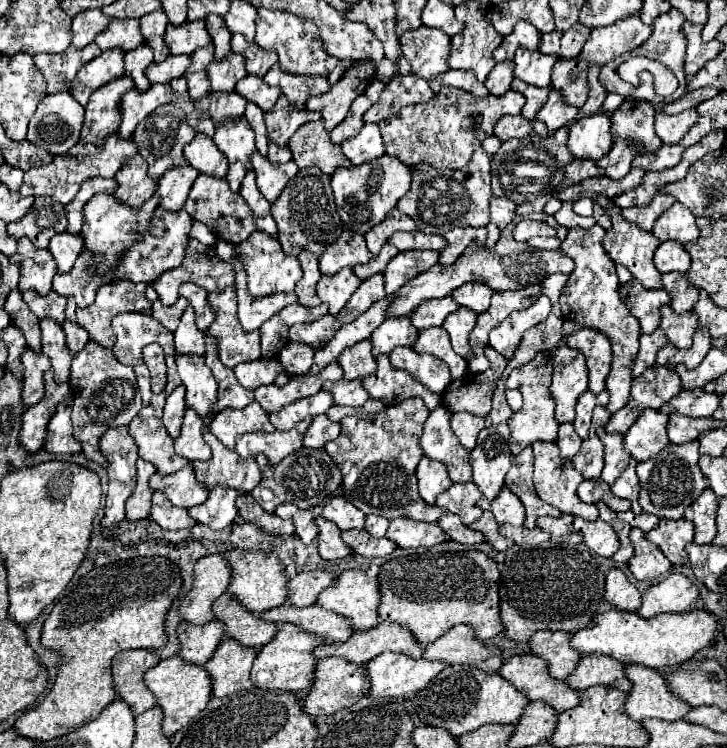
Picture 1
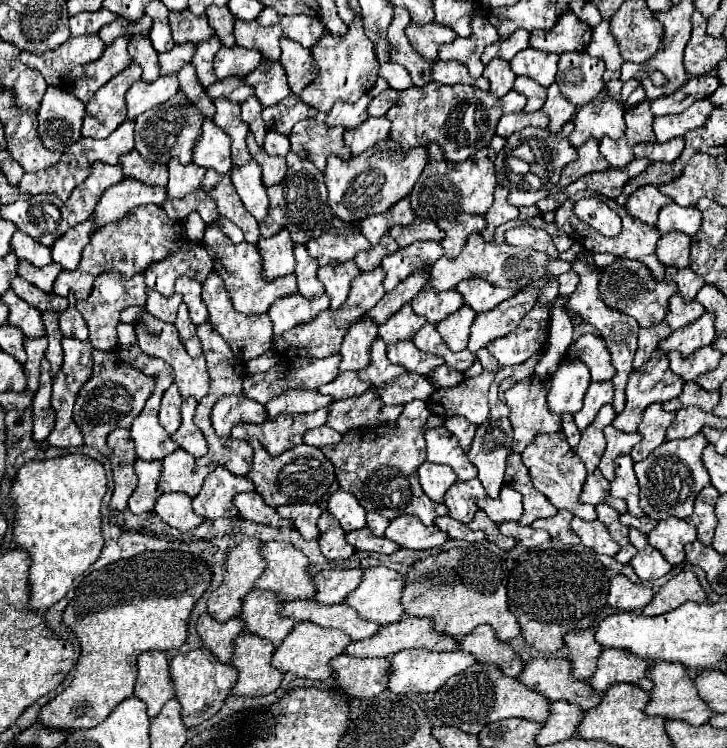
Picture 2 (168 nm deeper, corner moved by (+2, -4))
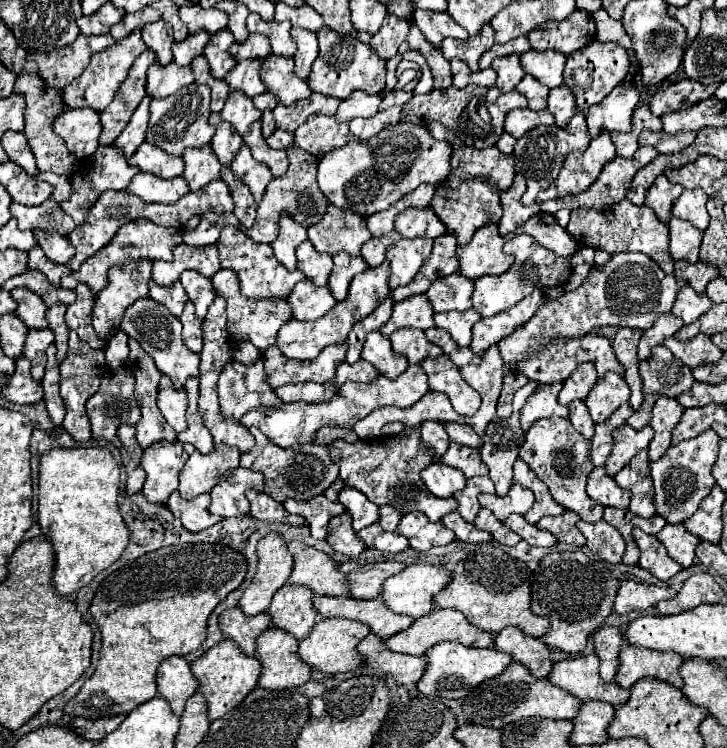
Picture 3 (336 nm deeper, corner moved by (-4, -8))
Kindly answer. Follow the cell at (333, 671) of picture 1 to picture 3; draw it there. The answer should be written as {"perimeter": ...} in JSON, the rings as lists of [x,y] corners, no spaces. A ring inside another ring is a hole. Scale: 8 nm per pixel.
{"perimeter":[[[370,633],[356,647],[366,657],[366,667],[392,673],[398,685],[416,683],[426,669],[426,655],[402,655],[384,647],[382,637]]]}

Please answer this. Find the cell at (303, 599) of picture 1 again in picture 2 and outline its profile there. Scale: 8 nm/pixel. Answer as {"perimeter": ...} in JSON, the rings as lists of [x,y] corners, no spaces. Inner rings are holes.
{"perimeter":[[[336,569],[336,571],[318,571],[312,577],[316,593],[312,599],[316,603],[332,605],[342,603],[344,597],[358,587],[362,579],[362,569]]]}

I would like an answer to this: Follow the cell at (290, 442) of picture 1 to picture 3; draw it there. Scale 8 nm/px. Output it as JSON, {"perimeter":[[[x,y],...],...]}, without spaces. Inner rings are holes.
{"perimeter":[[[410,365],[398,379],[388,379],[386,375],[378,375],[374,383],[354,383],[346,381],[334,399],[326,403],[284,403],[282,407],[260,407],[242,415],[240,423],[244,427],[258,427],[272,443],[278,447],[294,447],[312,443],[316,431],[322,425],[340,425],[340,427],[354,427],[356,421],[366,417],[378,407],[394,405],[394,407],[412,407],[422,395],[428,393],[428,379],[420,365]]]}

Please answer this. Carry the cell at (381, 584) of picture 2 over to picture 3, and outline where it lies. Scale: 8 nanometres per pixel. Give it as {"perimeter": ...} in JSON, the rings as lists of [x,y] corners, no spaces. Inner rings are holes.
{"perimeter":[[[416,563],[384,583],[382,599],[396,611],[414,619],[434,611],[434,595],[452,579],[452,571],[444,565]]]}

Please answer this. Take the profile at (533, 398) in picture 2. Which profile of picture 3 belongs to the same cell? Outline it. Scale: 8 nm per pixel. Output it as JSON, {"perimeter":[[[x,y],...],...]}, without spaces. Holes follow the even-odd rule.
{"perimeter":[[[552,383],[552,385],[538,385],[532,395],[528,395],[522,413],[520,413],[520,425],[524,431],[528,427],[544,417],[568,417],[568,407],[562,407],[558,403],[558,393],[562,385]]]}

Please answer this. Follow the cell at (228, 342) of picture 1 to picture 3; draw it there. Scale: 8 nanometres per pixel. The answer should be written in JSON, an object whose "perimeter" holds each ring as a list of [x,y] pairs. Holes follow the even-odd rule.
{"perimeter":[[[220,269],[212,277],[216,293],[222,293],[226,297],[226,311],[228,311],[228,333],[232,341],[252,341],[260,351],[266,351],[270,345],[276,343],[278,329],[282,323],[290,321],[290,303],[286,299],[258,299],[250,301],[238,291],[238,275],[230,269]]]}

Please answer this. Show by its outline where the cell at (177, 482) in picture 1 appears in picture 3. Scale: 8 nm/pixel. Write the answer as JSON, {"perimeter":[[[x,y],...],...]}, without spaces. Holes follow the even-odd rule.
{"perimeter":[[[186,443],[188,461],[180,473],[180,495],[184,499],[194,499],[200,493],[208,493],[218,479],[228,471],[238,467],[240,451],[234,447],[218,447],[210,453],[198,453],[194,445]]]}

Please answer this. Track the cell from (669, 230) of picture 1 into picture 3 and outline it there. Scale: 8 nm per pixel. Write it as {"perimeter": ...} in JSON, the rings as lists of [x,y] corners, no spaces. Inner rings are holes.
{"perimeter":[[[684,191],[684,195],[680,195],[680,199],[674,203],[672,207],[672,215],[690,221],[694,227],[698,227],[700,231],[704,231],[710,223],[708,211],[706,211],[706,201],[708,195],[704,191]]]}

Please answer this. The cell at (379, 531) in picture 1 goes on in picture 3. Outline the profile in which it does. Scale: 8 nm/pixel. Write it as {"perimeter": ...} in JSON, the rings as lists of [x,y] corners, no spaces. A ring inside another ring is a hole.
{"perimeter":[[[382,505],[380,507],[380,527],[384,529],[384,531],[394,531],[396,529],[396,525],[398,525],[398,521],[400,521],[400,513],[394,509],[394,507],[390,507],[390,505]]]}

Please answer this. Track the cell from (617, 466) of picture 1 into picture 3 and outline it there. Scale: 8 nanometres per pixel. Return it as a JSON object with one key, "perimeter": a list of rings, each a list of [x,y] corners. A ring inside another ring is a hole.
{"perimeter":[[[620,425],[616,427],[614,431],[614,449],[612,449],[612,455],[608,457],[606,461],[606,473],[610,477],[614,477],[624,465],[630,463],[630,459],[644,447],[648,447],[648,443],[652,441],[654,437],[654,429],[652,427],[644,427],[640,431],[632,429],[630,425]]]}

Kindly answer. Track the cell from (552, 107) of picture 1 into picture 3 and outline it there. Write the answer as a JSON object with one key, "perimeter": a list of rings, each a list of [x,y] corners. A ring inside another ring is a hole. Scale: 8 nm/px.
{"perimeter":[[[560,85],[560,87],[550,89],[548,111],[556,117],[558,127],[566,127],[570,123],[570,119],[576,113],[576,101],[574,101],[574,93],[570,91],[570,87]]]}

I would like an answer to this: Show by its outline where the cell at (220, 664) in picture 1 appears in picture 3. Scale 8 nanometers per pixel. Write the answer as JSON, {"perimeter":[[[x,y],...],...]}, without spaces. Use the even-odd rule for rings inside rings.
{"perimeter":[[[270,627],[258,637],[256,657],[264,665],[258,681],[262,689],[294,689],[310,679],[312,667],[306,667],[306,663],[298,659],[298,641],[278,627]]]}

